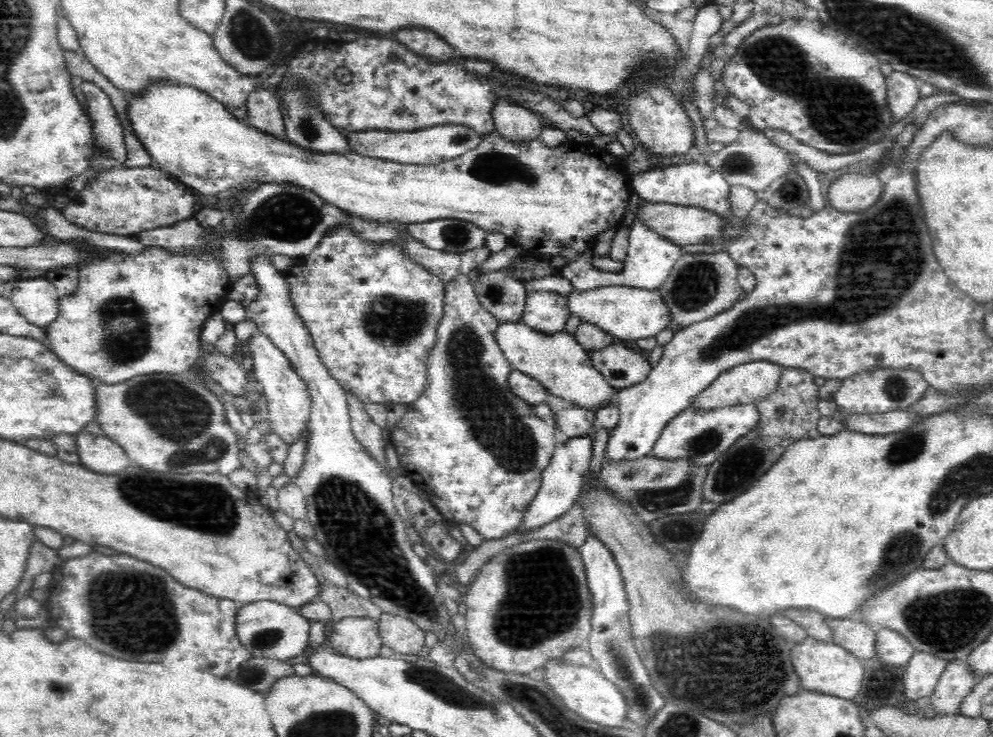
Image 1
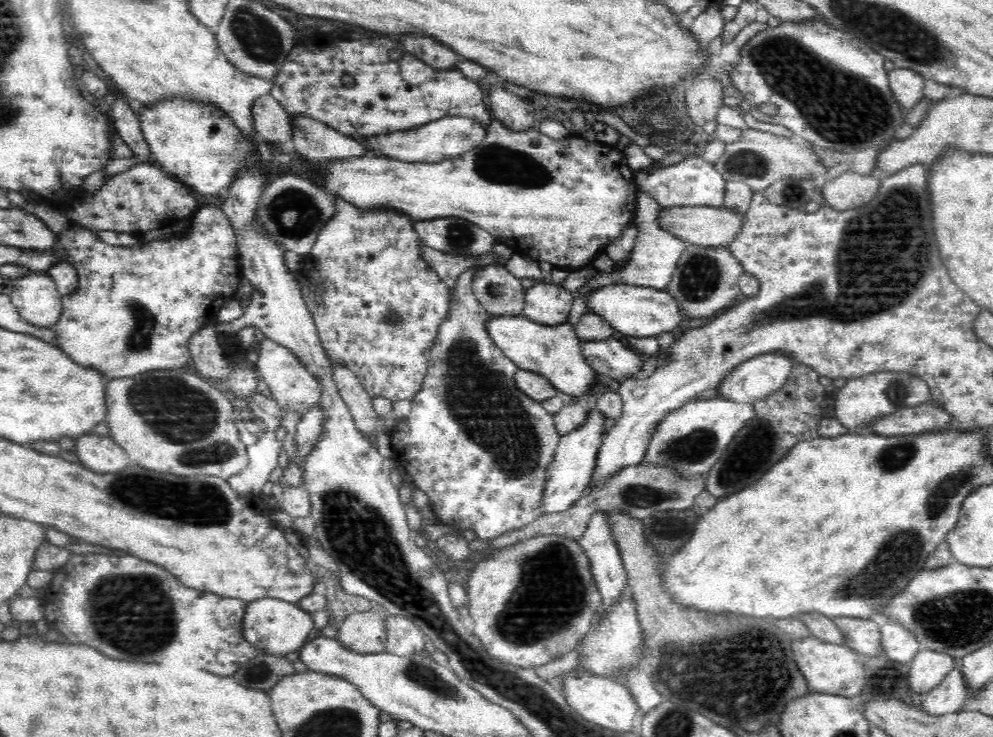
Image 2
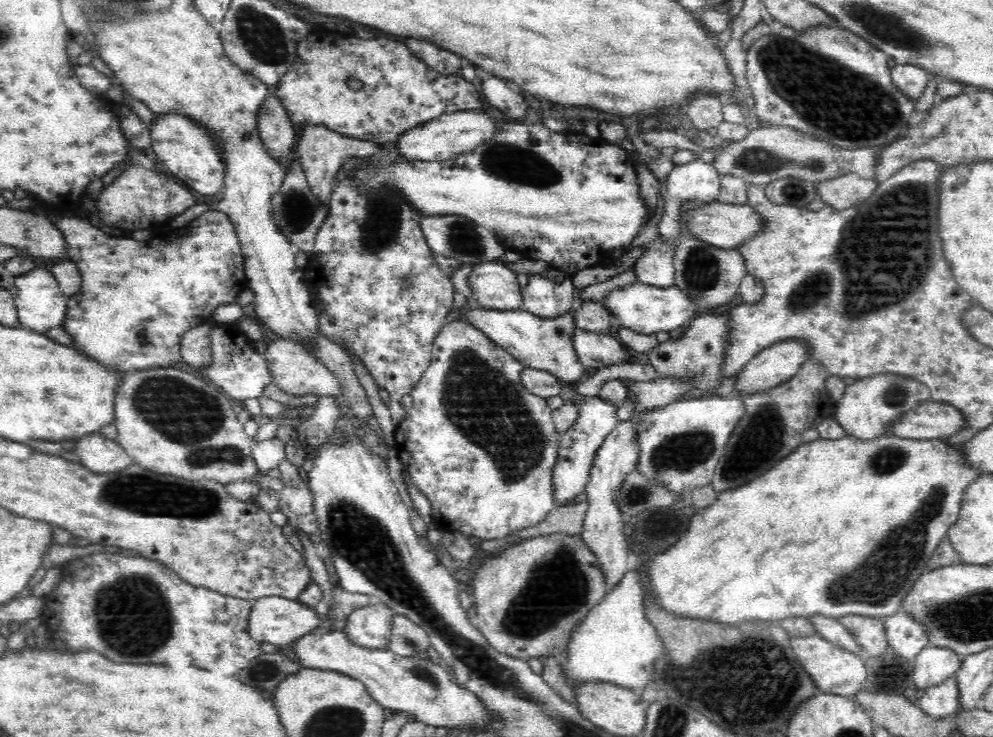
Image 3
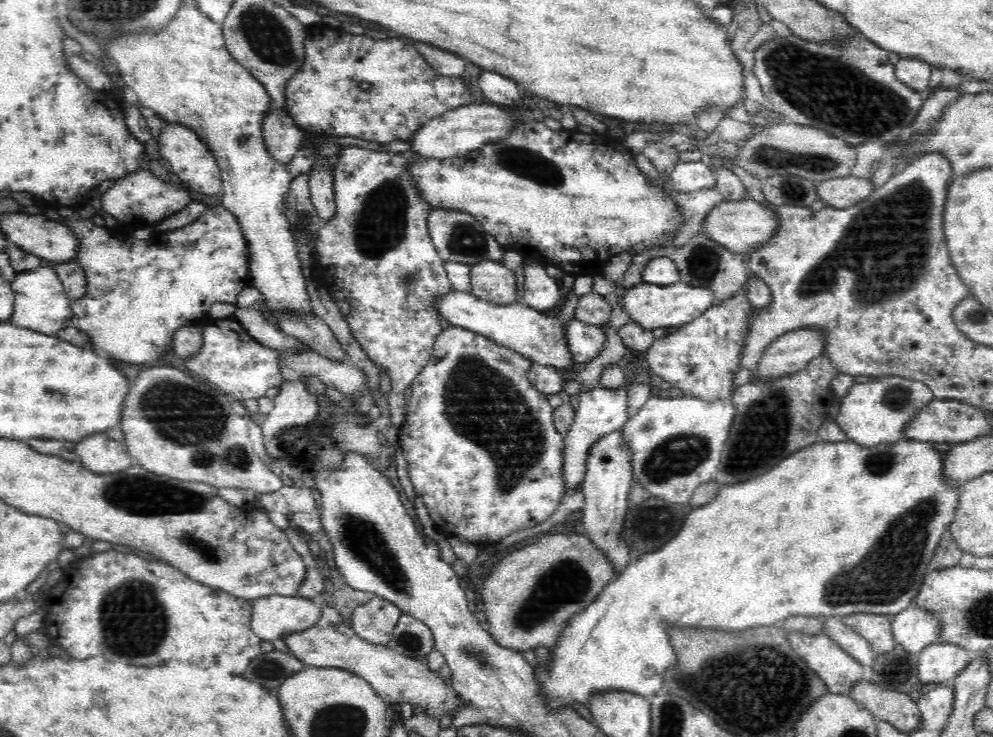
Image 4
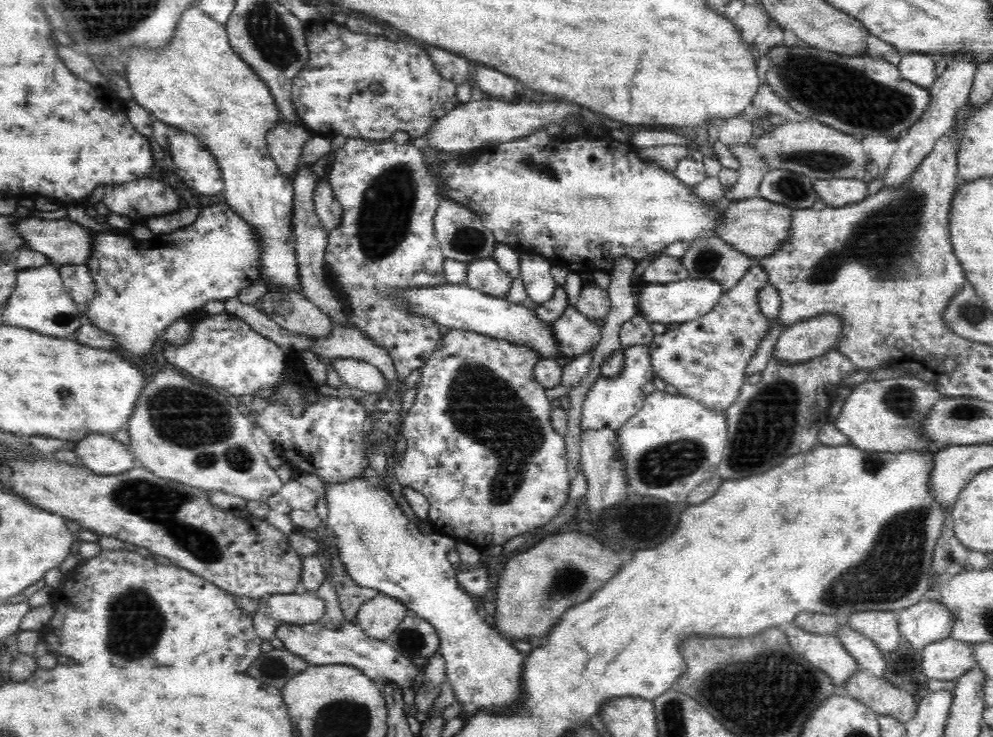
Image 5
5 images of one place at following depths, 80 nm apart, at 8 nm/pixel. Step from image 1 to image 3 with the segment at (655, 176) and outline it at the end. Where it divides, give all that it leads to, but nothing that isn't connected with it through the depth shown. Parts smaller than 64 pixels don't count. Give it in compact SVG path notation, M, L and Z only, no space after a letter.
M694 160L688 162L688 164L676 165L672 172L668 175L667 181L664 185L658 181L658 192L661 192L664 198L664 209L662 218L658 222L658 230L660 235L662 235L662 241L674 242L680 237L682 231L680 230L680 217L681 214L681 204L686 201L693 201L694 199L698 201L717 201L717 196L720 192L720 174L712 167L712 164L706 164L702 160Z

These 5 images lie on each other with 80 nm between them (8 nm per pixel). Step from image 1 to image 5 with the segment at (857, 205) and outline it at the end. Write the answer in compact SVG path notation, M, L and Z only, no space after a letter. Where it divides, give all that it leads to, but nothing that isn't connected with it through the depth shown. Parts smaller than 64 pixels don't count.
M832 178L832 180L813 180L816 194L827 205L853 205L867 197L868 183L862 178Z

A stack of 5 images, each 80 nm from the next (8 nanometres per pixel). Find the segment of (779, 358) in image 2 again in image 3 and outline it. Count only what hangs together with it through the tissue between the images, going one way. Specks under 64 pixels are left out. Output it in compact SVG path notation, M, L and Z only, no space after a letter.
M778 341L761 350L740 372L734 394L749 395L764 392L790 380L804 362L810 360L806 345L798 341Z

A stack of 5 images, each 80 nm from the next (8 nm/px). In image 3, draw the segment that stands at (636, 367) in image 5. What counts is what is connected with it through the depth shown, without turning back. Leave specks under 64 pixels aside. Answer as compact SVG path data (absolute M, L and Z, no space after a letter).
M585 396L579 402L578 418L566 432L561 433L562 438L558 448L558 462L555 463L552 472L552 483L554 483L554 504L566 506L571 504L573 498L585 492L585 486L593 467L593 460L597 450L601 447L605 438L618 426L618 407L612 403L605 402L598 396Z

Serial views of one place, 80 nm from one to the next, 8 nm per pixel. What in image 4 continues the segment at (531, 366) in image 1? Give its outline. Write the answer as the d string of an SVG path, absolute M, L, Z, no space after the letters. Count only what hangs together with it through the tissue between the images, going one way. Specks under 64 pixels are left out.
M572 287L565 298L560 314L552 318L523 304L522 301L514 304L496 304L476 297L473 292L466 293L454 289L452 293L440 296L440 300L436 302L436 309L452 326L466 327L466 330L482 334L499 345L518 353L519 356L526 357L531 364L550 366L559 373L566 371L570 372L569 375L573 375L576 373L576 368L574 368L573 355L569 350L566 326L575 316L578 299Z

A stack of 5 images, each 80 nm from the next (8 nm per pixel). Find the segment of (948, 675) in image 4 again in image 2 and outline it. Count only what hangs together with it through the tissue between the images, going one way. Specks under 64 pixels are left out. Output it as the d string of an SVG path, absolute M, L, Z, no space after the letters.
M921 649L909 662L908 688L914 690L912 693L916 694L929 693L946 678L946 674L954 670L958 663L954 657L946 656L944 653Z

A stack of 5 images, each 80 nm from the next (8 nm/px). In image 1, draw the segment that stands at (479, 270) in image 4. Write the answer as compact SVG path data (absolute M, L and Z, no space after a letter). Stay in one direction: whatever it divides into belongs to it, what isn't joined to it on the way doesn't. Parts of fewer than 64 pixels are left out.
M495 270L476 276L474 292L482 306L499 322L515 323L521 320L527 301L522 281L508 275L508 270Z

